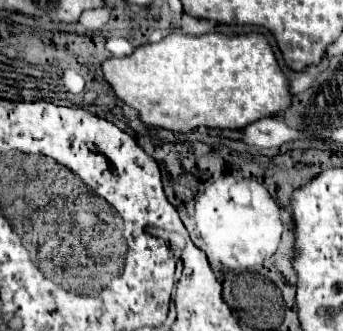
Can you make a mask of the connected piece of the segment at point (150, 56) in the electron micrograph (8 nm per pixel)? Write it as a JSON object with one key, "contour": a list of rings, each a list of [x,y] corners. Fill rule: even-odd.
{"contour":[[[179,31],[169,33],[159,43],[147,43],[137,47],[131,55],[121,59],[107,59],[101,63],[105,81],[113,87],[115,95],[129,107],[137,109],[139,119],[151,127],[163,127],[177,133],[189,133],[197,127],[211,129],[243,129],[263,117],[273,117],[291,105],[291,93],[285,73],[279,69],[273,49],[263,35],[183,35]]]}

